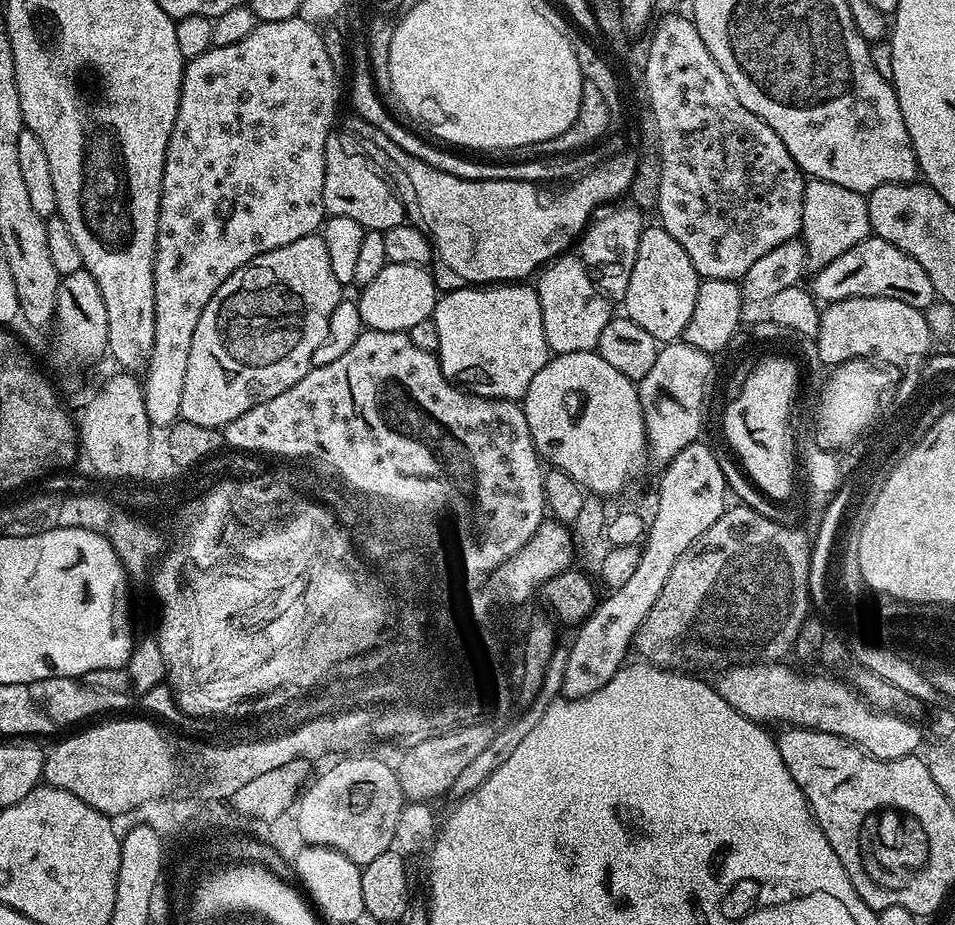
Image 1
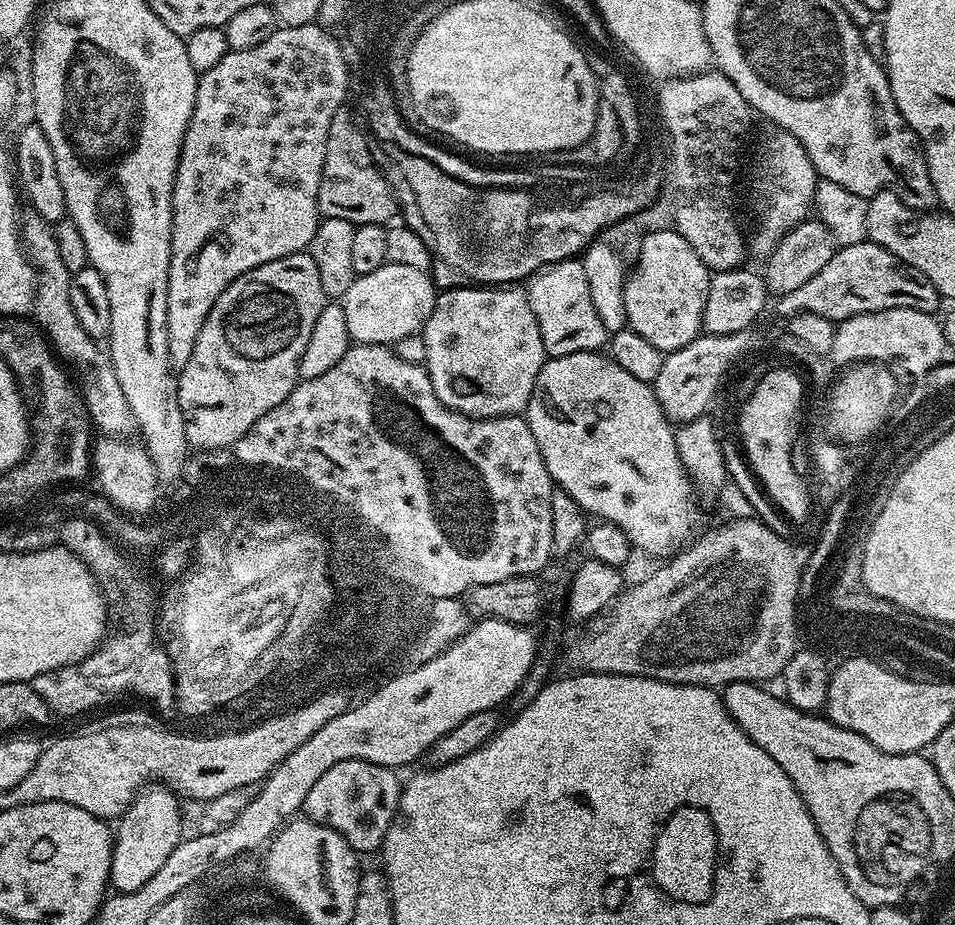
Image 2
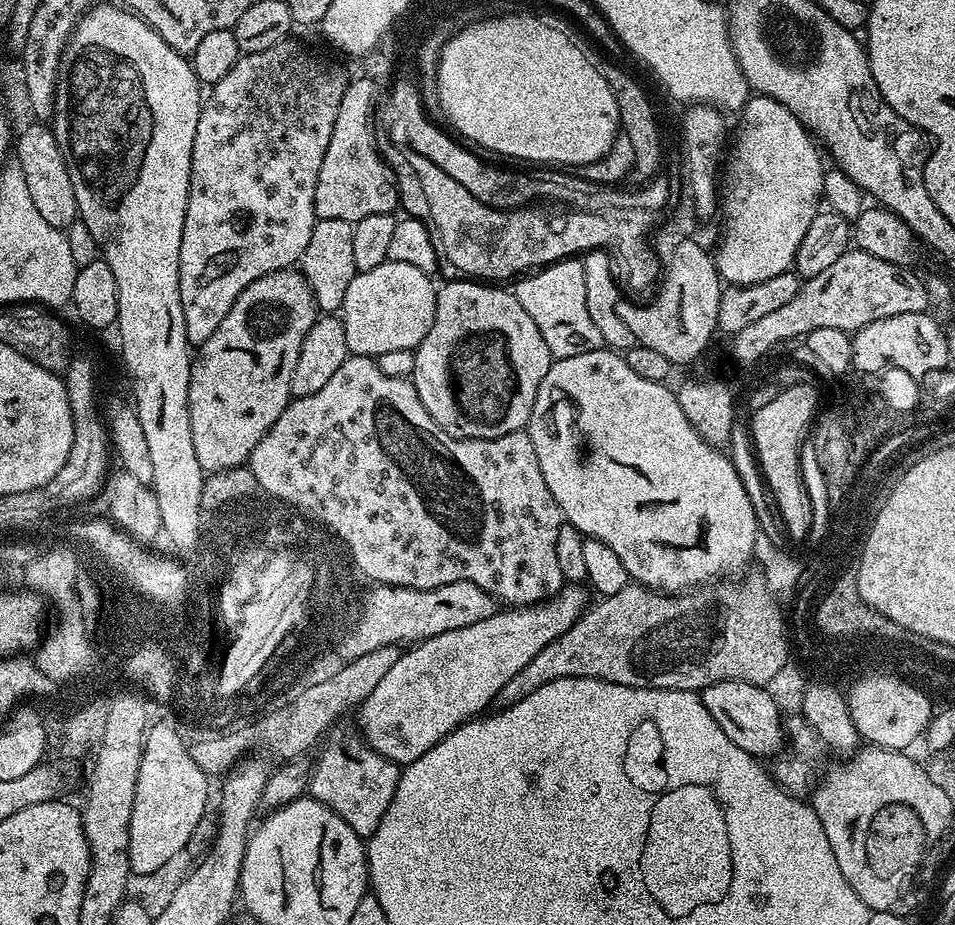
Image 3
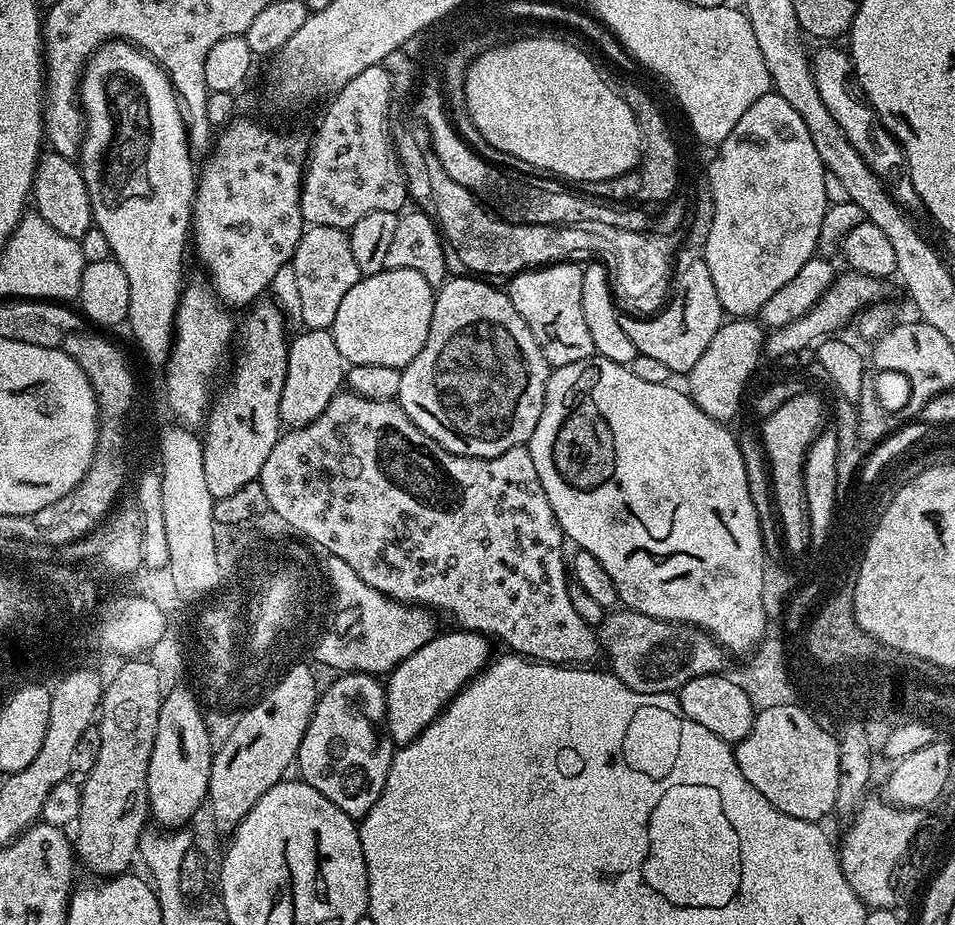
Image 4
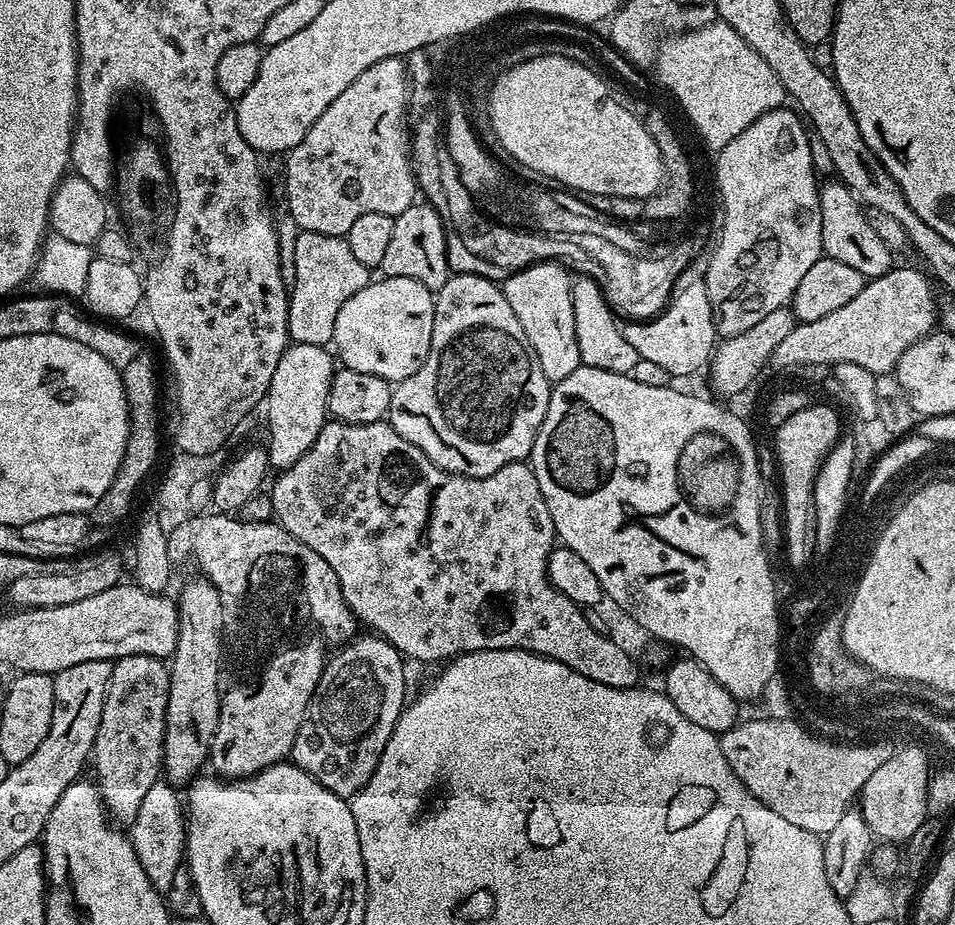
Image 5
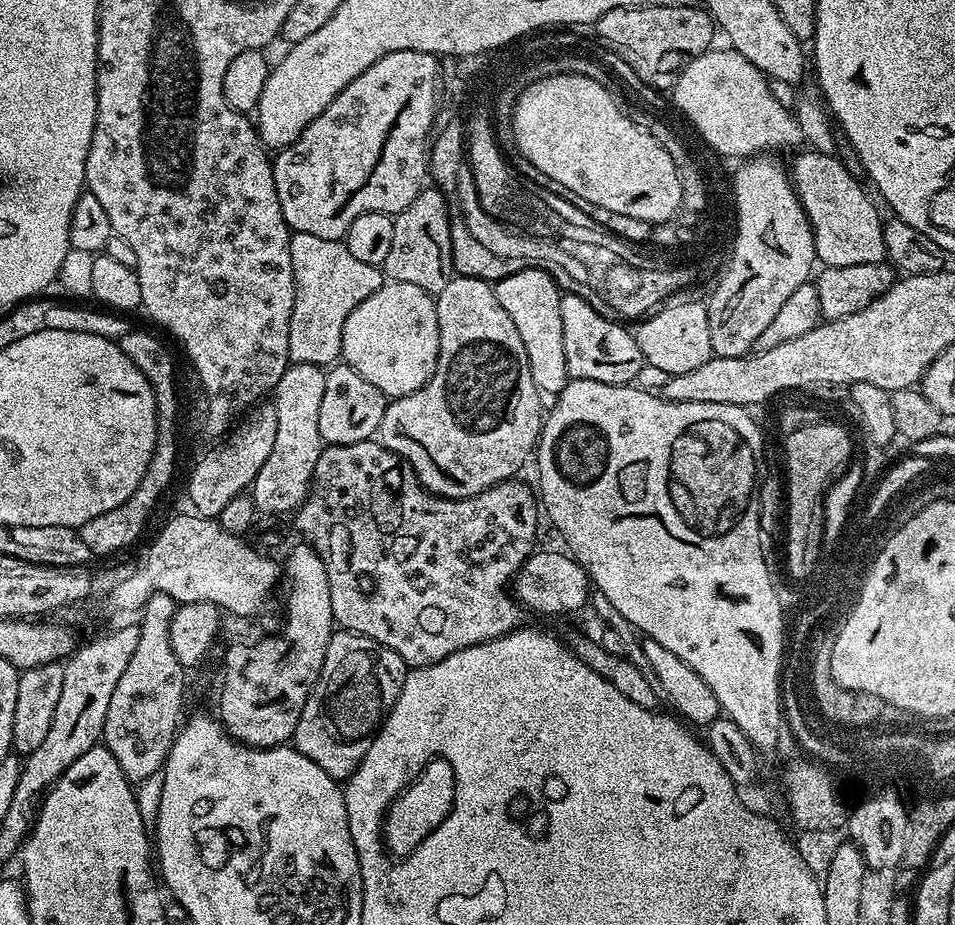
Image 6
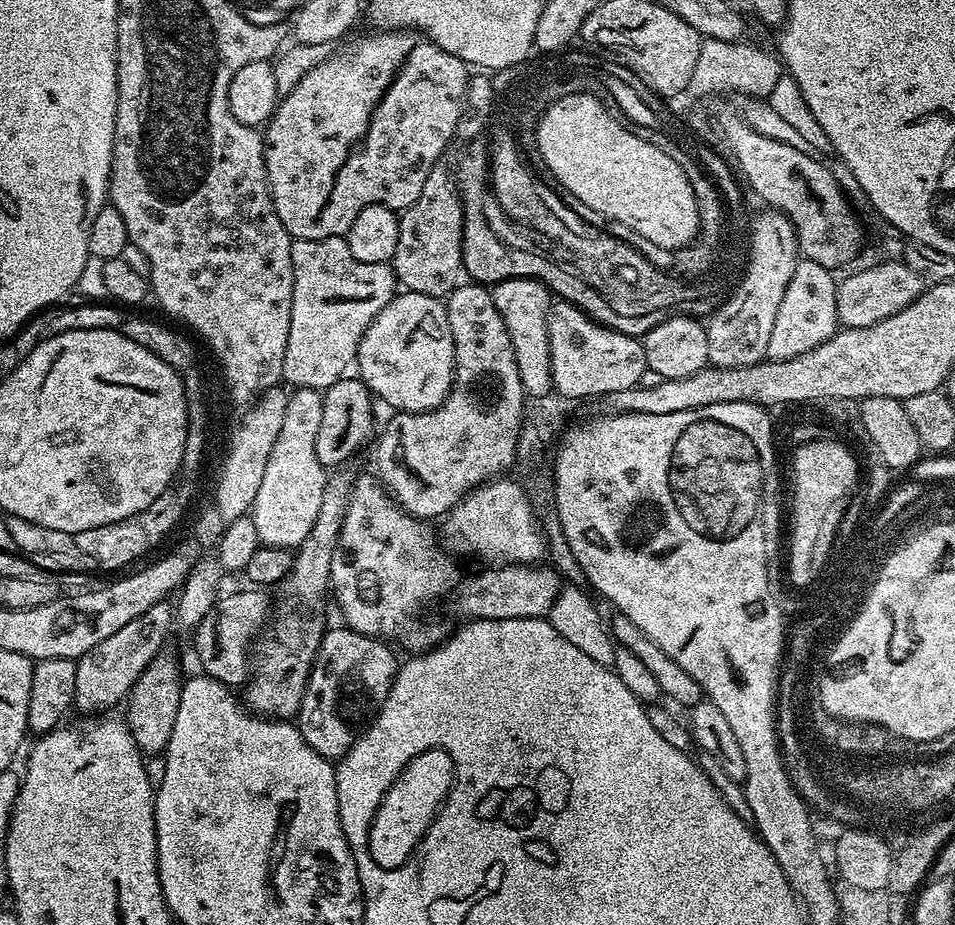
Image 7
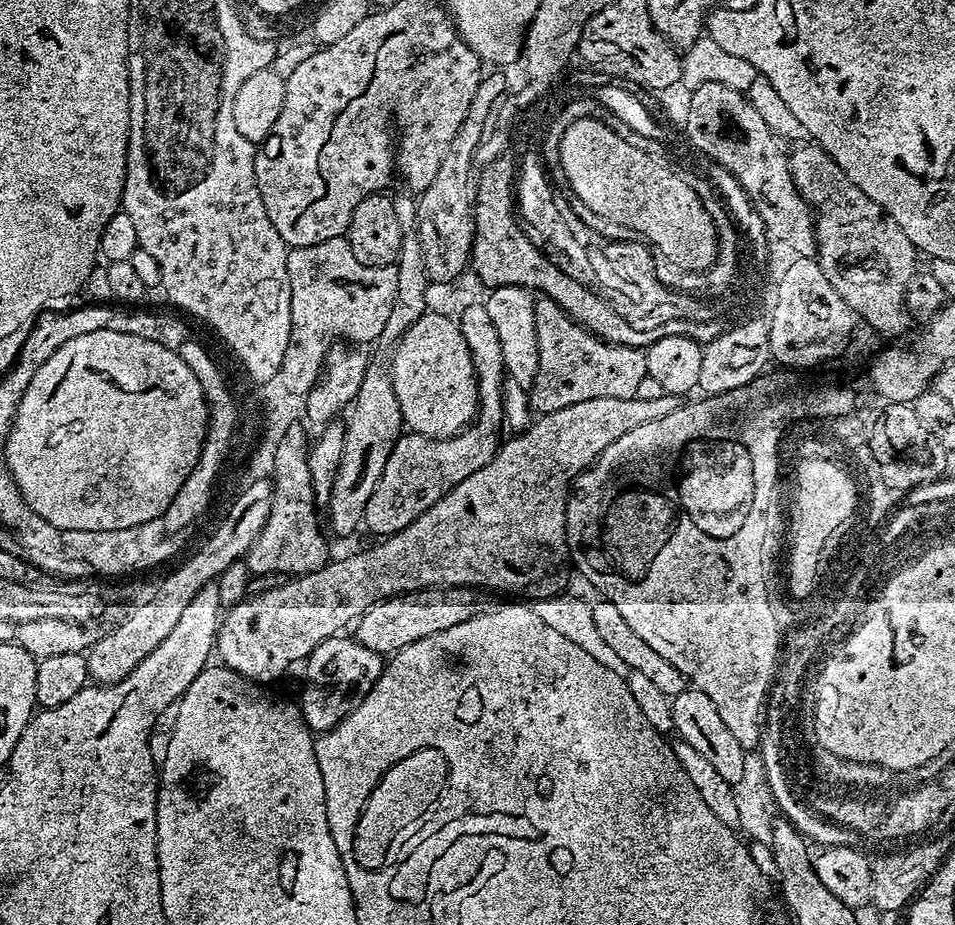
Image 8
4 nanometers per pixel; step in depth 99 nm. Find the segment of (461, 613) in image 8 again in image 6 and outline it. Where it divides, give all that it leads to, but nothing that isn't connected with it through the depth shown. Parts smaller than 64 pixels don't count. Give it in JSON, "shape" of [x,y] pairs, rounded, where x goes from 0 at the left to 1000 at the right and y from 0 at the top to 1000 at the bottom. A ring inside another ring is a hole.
{"shape":[[[594,596],[557,598],[546,612],[534,632],[534,639],[550,658],[566,662],[570,666],[591,666],[594,662],[603,662],[618,649],[618,628],[612,613]]]}

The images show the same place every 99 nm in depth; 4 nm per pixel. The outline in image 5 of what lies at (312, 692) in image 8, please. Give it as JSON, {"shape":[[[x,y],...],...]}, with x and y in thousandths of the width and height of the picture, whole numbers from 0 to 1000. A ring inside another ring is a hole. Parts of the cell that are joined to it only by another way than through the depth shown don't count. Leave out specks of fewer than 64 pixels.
{"shape":[[[384,686],[342,710],[304,818],[305,825],[341,850],[341,854],[361,863],[375,859],[379,850],[387,845],[387,837],[392,837],[400,811],[404,811],[404,802],[408,802],[408,794],[425,764],[424,710],[405,692]]]}

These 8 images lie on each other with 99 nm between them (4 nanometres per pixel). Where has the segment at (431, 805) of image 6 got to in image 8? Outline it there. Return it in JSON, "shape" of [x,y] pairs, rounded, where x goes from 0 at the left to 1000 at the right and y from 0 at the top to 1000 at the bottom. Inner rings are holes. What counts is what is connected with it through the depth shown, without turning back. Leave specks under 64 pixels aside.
{"shape":[[[439,809],[434,815],[426,816],[406,830],[390,852],[388,861],[384,863],[384,868],[373,886],[372,902],[369,904],[373,911],[373,922],[369,926],[376,931],[377,936],[387,942],[396,941],[402,934],[404,908],[409,908],[414,897],[419,897],[446,876],[466,855],[468,843],[469,825],[458,809]]]}

